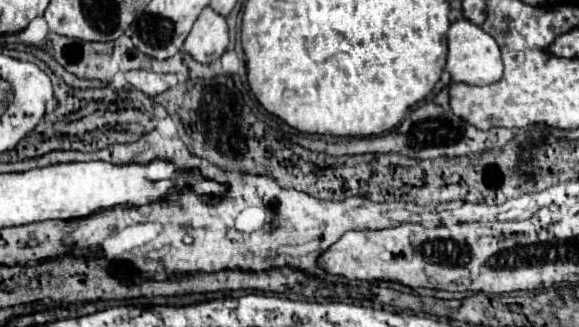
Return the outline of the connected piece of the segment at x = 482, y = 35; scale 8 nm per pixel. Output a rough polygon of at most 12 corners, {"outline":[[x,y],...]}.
{"outline":[[466,18],[448,32],[446,72],[486,86],[502,78],[496,40]]}

